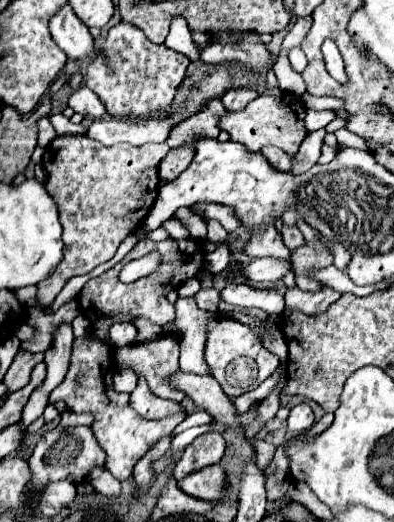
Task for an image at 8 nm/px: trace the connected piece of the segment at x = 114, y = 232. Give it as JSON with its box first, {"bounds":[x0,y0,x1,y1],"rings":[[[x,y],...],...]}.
{"bounds":[35,136,169,310],"rings":[[[57,136],[47,148],[43,156],[43,166],[47,170],[47,192],[53,196],[57,208],[59,208],[59,220],[63,226],[63,242],[67,244],[67,252],[59,268],[45,278],[37,288],[37,304],[35,308],[43,310],[47,304],[53,302],[53,298],[63,290],[69,278],[87,274],[95,266],[107,262],[117,252],[119,244],[147,218],[155,198],[157,198],[157,162],[165,158],[169,152],[167,144],[143,144],[143,146],[127,146],[127,144],[115,144],[115,146],[103,146],[89,136]]]}

